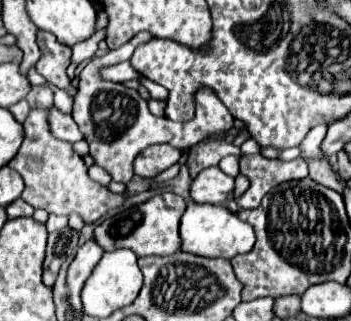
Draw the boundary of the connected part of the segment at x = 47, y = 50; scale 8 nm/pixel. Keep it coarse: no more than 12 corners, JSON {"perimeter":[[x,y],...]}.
{"perimeter":[[38,30],[42,58],[36,72],[56,88],[76,94],[66,68],[70,48]]}

